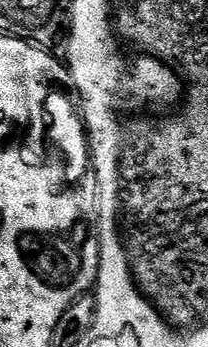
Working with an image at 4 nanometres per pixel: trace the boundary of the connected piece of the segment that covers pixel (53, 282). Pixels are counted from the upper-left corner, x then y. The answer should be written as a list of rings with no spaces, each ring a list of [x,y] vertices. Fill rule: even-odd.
[[[72,218],[68,226],[59,226],[56,230],[24,230],[16,238],[16,254],[24,262],[24,270],[52,294],[68,294],[68,306],[89,293],[90,286],[84,283],[84,277],[96,279],[100,274],[100,238],[89,235],[89,231],[80,226],[81,218]]]

